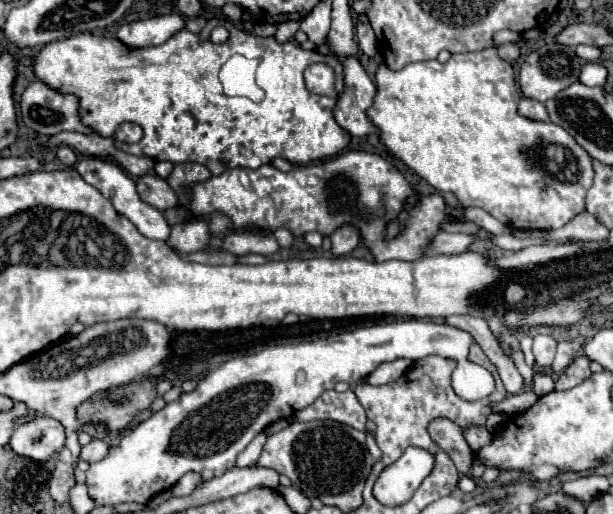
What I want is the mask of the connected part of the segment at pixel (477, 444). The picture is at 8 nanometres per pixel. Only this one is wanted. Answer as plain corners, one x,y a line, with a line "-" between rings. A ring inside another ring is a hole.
473,426
473,428
465,428
463,434
465,434
465,440
467,440
467,444
471,446
473,454
479,454
479,450
481,450
483,446
491,444
491,440
493,440
493,434
491,434
487,428
475,428
475,426

